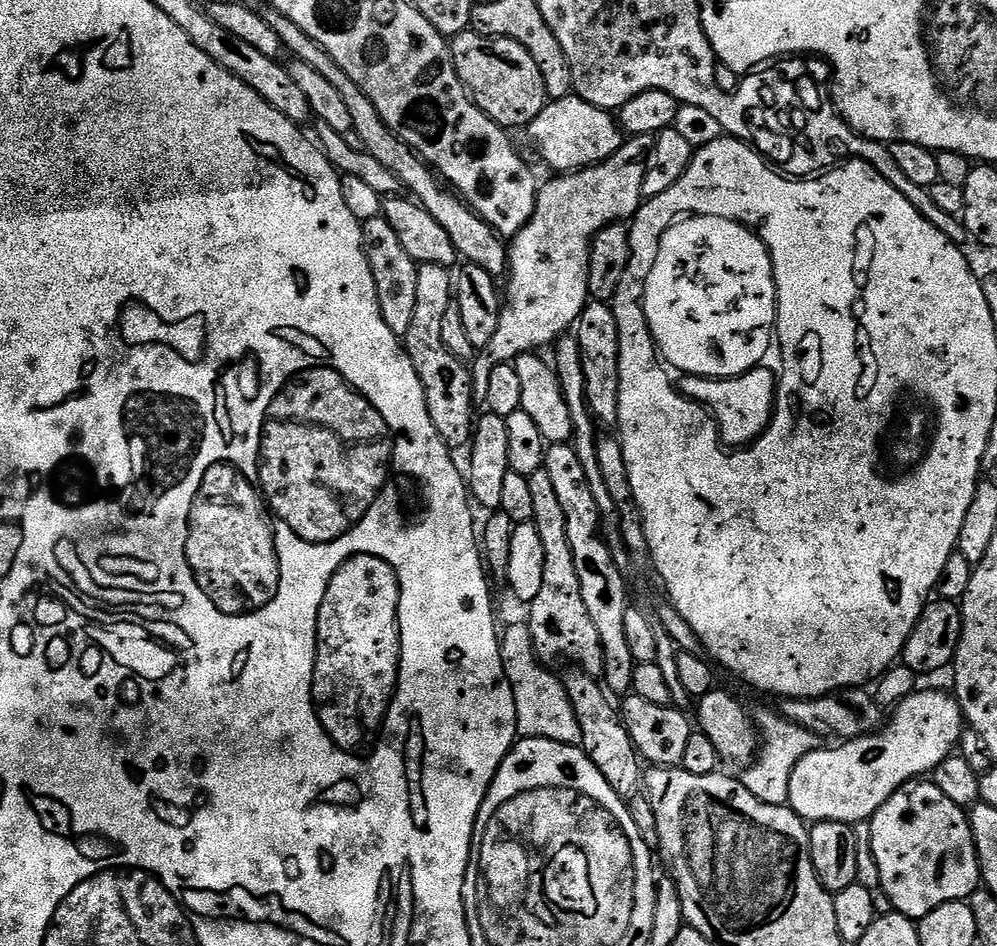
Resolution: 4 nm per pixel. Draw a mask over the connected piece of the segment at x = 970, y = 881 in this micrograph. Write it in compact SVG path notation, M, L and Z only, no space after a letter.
M920 778L911 784L904 784L886 801L870 821L874 858L880 871L880 888L888 895L893 909L909 916L913 922L920 921L938 906L955 900L967 901L972 893L981 887L980 859L976 853L976 840L972 837L970 816L959 808L938 786Z

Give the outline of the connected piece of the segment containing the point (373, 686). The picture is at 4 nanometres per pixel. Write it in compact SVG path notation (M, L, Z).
M348 552L347 562L336 571L334 578L324 580L324 592L320 592L320 604L316 604L316 624L312 624L312 672L308 672L308 708L312 708L312 720L324 732L324 740L332 744L332 752L340 752L340 756L348 756L356 764L372 764L380 756L384 736L388 736L392 708L400 700L400 680L404 680L404 576L400 576L400 568L384 552Z

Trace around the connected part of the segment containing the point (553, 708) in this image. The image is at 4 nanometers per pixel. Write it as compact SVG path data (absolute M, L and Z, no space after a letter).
M527 623L512 624L505 632L503 629L500 636L500 657L514 694L517 733L524 738L533 736L563 744L579 745L582 730L570 706L570 698L566 698L564 681L559 675L555 676L553 669L545 666L536 655L536 647Z

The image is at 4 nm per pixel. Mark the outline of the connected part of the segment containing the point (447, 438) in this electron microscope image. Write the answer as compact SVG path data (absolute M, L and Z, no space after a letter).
M437 264L419 265L418 303L414 306L414 322L410 322L410 330L402 337L402 343L424 387L426 406L430 410L434 430L438 430L438 434L449 449L457 450L456 448L467 449L472 442L474 397L469 365L454 354L450 354L450 350L446 350L446 342L442 342L442 326L446 310L450 310L450 306L454 303L452 274L449 269Z

